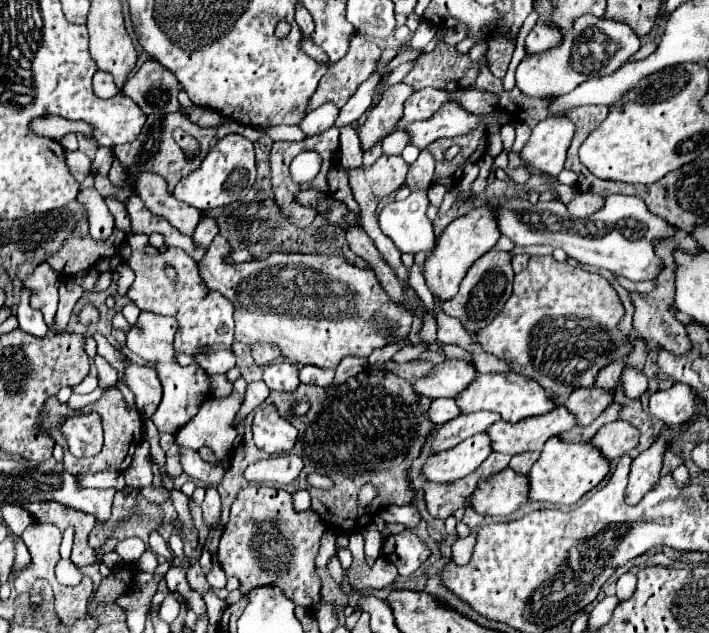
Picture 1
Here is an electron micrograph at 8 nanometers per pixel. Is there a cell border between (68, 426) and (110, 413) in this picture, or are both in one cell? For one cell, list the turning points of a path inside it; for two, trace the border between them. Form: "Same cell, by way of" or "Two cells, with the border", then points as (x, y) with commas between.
Two cells, with the border (74, 456), (76, 458), (87, 458), (98, 455), (104, 444), (101, 416), (98, 413), (84, 414), (80, 412)

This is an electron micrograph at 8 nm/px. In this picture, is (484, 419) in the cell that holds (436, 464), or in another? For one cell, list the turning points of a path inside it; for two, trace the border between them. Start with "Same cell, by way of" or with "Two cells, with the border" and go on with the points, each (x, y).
Two cells, with the border (430, 455), (453, 449), (461, 441), (473, 435), (486, 432)

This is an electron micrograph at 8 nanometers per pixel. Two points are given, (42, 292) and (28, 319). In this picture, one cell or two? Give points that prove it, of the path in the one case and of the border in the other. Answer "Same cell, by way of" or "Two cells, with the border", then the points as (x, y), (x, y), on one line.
Two cells, with the border (24, 286), (32, 289), (33, 296), (30, 305), (34, 309), (40, 309), (43, 313), (50, 333)

